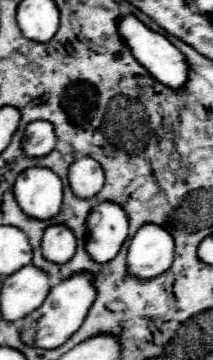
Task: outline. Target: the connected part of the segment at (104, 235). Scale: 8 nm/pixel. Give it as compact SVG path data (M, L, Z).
M113 202L97 204L87 218L87 254L99 264L113 260L127 240L127 226L129 220L121 206L113 206Z

